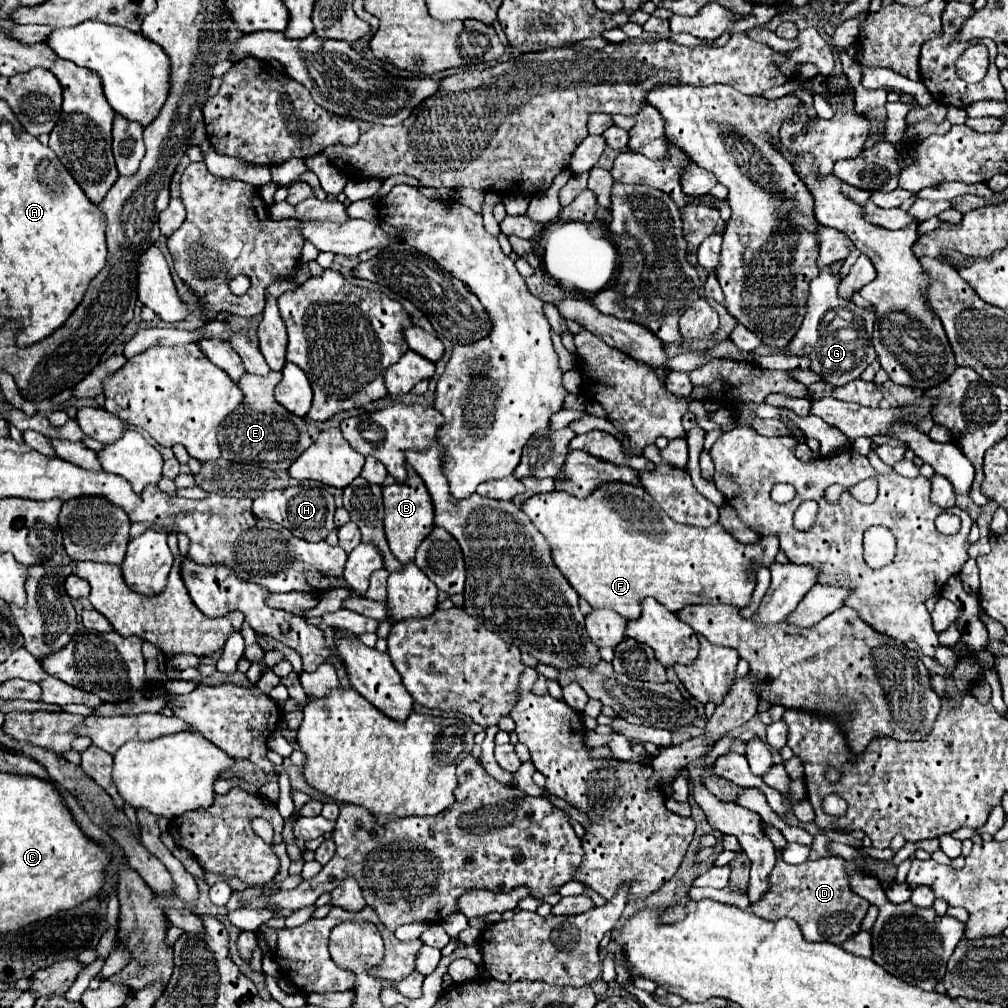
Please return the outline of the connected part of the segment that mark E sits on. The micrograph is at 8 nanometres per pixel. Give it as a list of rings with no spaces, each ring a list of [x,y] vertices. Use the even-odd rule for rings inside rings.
[[[270,372],[268,376],[244,374],[238,386],[244,394],[242,404],[232,414],[228,414],[218,430],[218,444],[222,448],[222,458],[244,464],[260,464],[270,470],[288,470],[294,460],[310,448],[318,438],[318,428],[310,420],[298,418],[284,410],[274,398],[274,386],[282,380],[282,372]]]

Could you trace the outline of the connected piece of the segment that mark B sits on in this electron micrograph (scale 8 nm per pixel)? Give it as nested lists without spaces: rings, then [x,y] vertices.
[[[410,466],[406,470],[408,470],[408,480],[404,484],[392,484],[384,488],[384,506],[386,506],[384,530],[386,530],[386,538],[388,538],[392,554],[402,564],[414,562],[416,548],[434,528],[434,504],[428,494],[428,488],[424,480]]]

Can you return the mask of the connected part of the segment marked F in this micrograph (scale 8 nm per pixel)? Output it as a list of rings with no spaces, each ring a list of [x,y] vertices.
[[[612,482],[612,484],[602,484],[598,488],[598,492],[592,492],[592,496],[584,498],[584,500],[578,500],[566,492],[548,492],[548,494],[540,494],[540,496],[534,496],[530,500],[524,502],[522,510],[530,516],[530,520],[534,522],[534,526],[544,534],[544,538],[550,542],[552,546],[552,558],[556,560],[556,566],[560,568],[560,572],[564,572],[564,576],[568,578],[568,582],[572,584],[572,588],[590,602],[592,608],[610,608],[614,612],[618,612],[620,616],[624,616],[626,620],[636,620],[642,612],[640,604],[644,598],[652,596],[656,598],[660,604],[664,604],[668,610],[672,612],[680,612],[684,606],[690,606],[690,604],[730,604],[730,606],[736,606],[736,608],[746,608],[752,600],[752,592],[754,592],[754,586],[756,586],[756,576],[754,576],[754,570],[758,566],[764,566],[768,568],[776,554],[778,554],[778,540],[772,536],[766,536],[766,538],[760,538],[756,544],[742,544],[738,542],[730,532],[726,532],[720,524],[712,524],[708,528],[698,528],[698,526],[688,526],[688,524],[678,524],[674,522],[658,504],[656,500],[652,500],[652,496],[644,490],[644,488],[638,488],[638,486],[632,486],[632,484],[624,484],[624,482]]]

